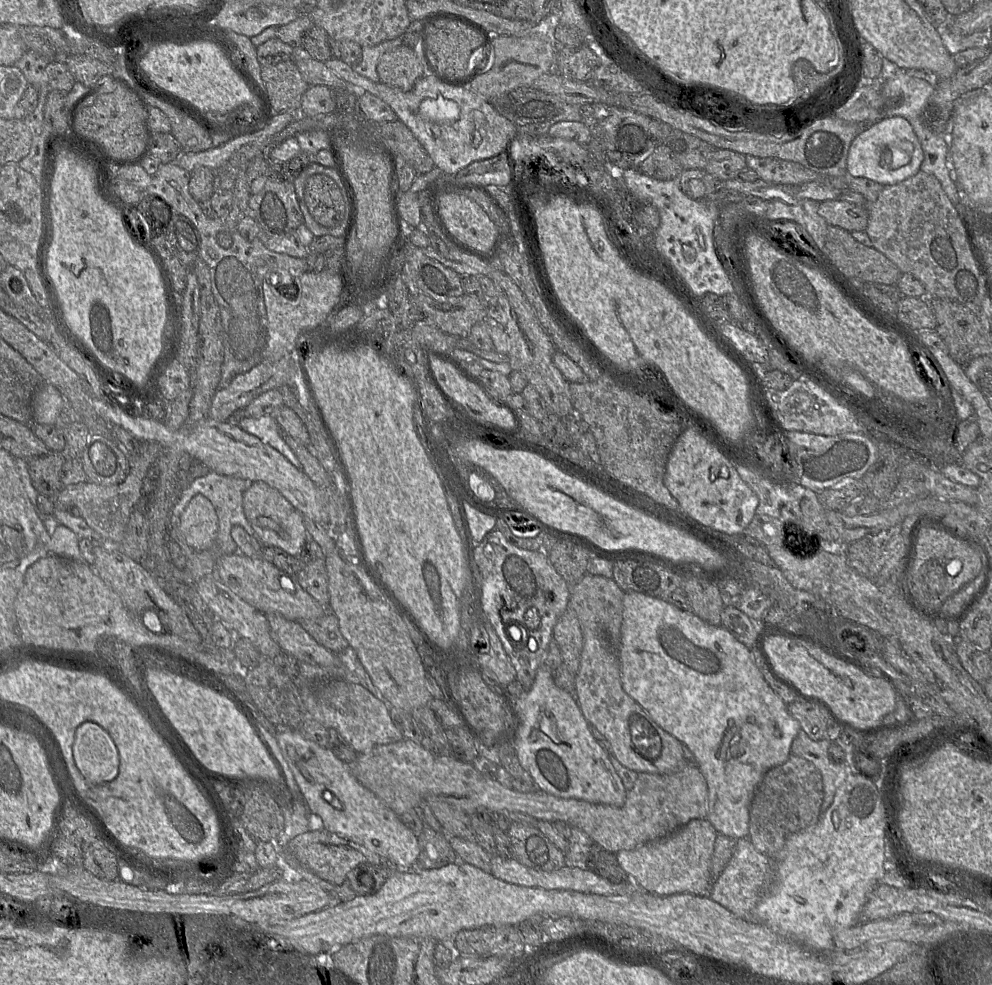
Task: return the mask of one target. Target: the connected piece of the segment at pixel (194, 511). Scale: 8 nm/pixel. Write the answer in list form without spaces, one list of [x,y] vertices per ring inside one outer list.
[[[201,494],[192,497],[178,518],[178,527],[194,551],[209,549],[218,532],[218,517],[211,502]]]

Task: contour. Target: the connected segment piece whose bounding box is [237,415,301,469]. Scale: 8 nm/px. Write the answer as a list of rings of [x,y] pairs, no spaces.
[[[272,415],[262,417],[243,417],[238,426],[244,431],[258,437],[263,443],[280,452],[292,465],[301,469],[301,463],[280,435],[280,427]]]

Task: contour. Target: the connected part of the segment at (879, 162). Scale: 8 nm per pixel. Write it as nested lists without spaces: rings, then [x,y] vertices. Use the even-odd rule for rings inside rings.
[[[901,116],[885,117],[857,135],[847,156],[847,172],[883,186],[898,184],[920,171],[924,154],[911,124]]]

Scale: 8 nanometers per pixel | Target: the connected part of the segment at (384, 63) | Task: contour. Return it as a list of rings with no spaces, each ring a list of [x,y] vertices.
[[[402,44],[380,57],[377,73],[380,82],[409,91],[424,75],[424,68],[413,48]]]

